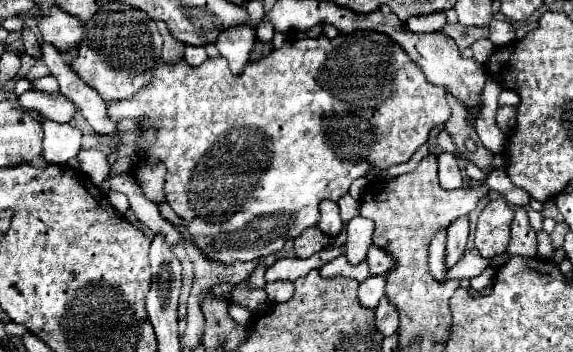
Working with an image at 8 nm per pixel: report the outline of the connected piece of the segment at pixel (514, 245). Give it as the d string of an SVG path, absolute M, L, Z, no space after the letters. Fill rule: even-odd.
M518 209L514 213L512 221L512 239L508 245L508 251L512 255L522 255L522 257L536 257L536 233L528 223L528 213L526 209Z

